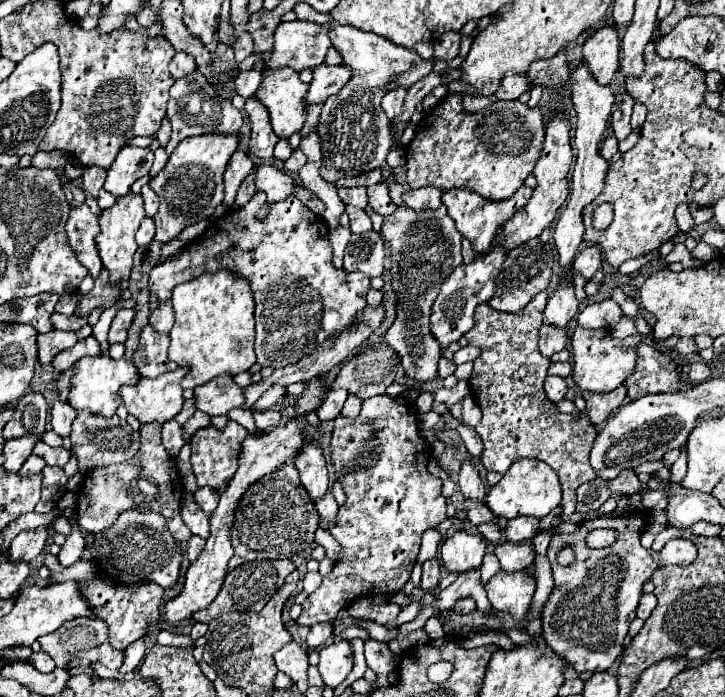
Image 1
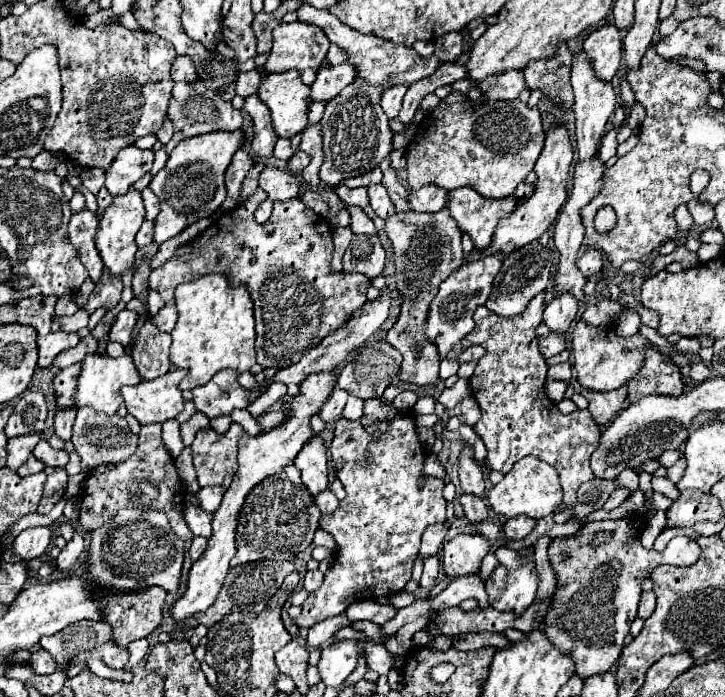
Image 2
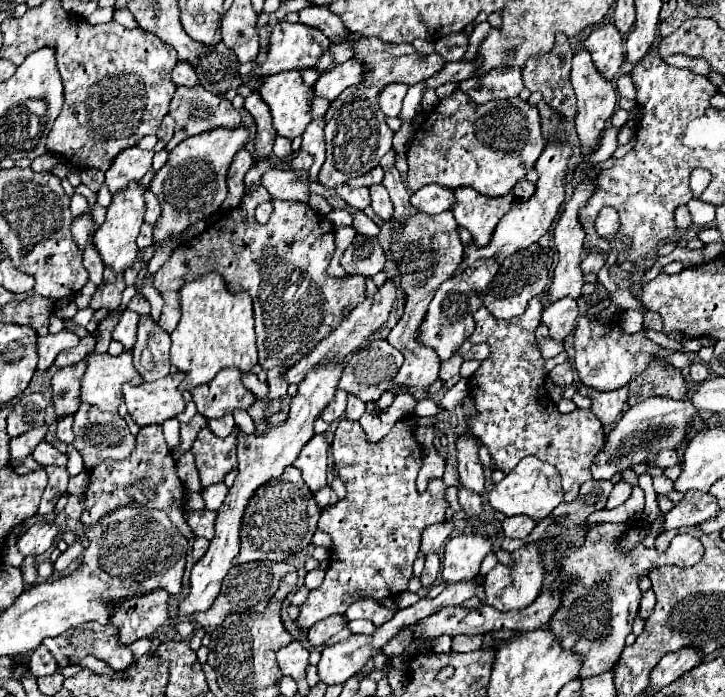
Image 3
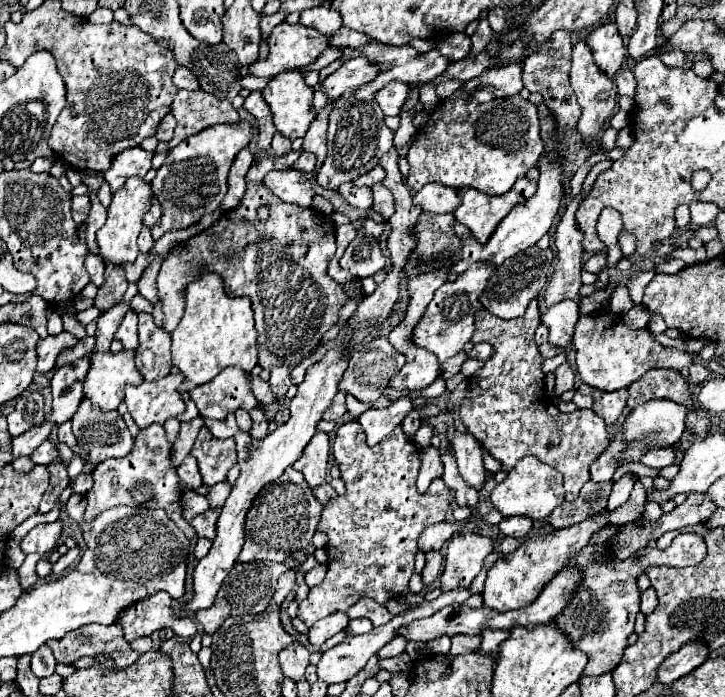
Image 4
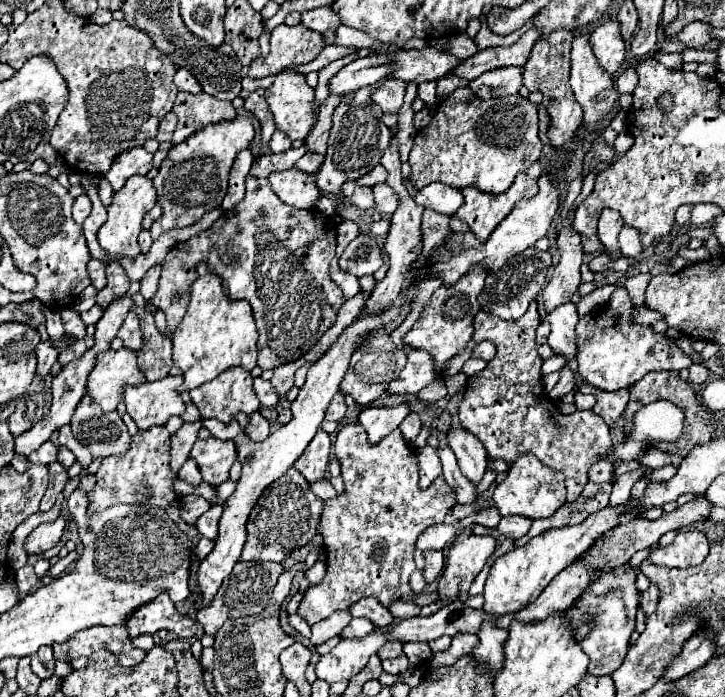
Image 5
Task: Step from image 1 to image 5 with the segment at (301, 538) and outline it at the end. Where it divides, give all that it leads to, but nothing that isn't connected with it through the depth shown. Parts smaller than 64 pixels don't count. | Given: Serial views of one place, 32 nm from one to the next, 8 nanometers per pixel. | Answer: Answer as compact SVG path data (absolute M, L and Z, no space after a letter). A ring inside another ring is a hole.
M290 468L278 482L270 484L256 502L256 508L248 516L246 524L246 544L242 550L240 560L270 560L282 562L290 552L306 546L314 534L322 514L322 500L314 496L306 478L296 470Z

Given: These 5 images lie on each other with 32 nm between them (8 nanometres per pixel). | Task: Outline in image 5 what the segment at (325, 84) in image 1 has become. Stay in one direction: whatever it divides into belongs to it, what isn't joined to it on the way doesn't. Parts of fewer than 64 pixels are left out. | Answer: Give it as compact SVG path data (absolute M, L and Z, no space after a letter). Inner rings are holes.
M380 56L356 58L330 78L328 90L330 90L330 94L332 92L346 94L350 90L360 90L362 86L374 84L376 80L380 80L388 72L392 72L392 66L388 60L380 60Z

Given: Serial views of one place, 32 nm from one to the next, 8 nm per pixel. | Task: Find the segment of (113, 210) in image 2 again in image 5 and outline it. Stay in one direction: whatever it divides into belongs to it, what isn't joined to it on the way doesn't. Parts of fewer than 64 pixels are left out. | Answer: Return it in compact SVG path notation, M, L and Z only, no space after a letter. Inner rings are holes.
M132 176L128 178L128 182L124 184L124 188L120 188L118 192L114 192L112 204L108 206L108 220L106 224L98 230L98 242L102 246L102 250L108 254L110 260L118 260L118 256L124 258L136 258L140 254L140 246L136 242L140 230L142 230L142 218L144 214L156 204L156 190L152 186L152 182L144 176Z

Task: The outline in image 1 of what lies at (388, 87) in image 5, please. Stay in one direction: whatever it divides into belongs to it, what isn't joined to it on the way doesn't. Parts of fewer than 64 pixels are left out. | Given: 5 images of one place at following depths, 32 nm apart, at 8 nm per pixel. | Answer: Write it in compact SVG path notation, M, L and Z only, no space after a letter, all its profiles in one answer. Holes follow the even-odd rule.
M396 88L382 98L382 110L390 120L400 116L400 112L404 110L404 98L406 98L406 88Z

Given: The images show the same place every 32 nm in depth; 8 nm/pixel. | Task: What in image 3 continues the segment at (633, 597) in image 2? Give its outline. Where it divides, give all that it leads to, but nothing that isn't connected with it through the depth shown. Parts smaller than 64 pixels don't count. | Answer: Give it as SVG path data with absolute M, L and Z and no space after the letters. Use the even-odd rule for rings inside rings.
M598 522L596 528L588 532L588 540L584 540L580 548L572 548L564 558L564 564L558 568L558 572L564 574L568 588L562 594L560 608L548 620L548 630L564 650L582 656L580 678L604 674L618 662L624 640L632 632L632 622L638 614L640 578L664 564L694 566L704 554L700 540L687 533L675 536L664 552L648 550L642 544L628 554L620 552L620 536L624 536L632 524L634 522Z

